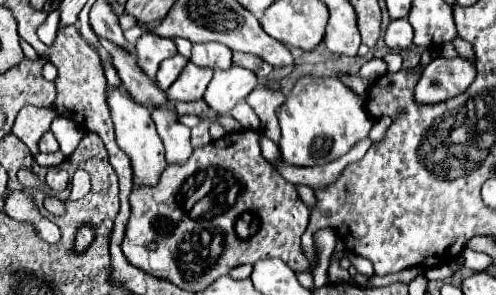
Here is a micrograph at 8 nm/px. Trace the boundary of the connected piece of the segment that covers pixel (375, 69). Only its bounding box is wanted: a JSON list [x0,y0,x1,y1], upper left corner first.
[359,59,387,81]

